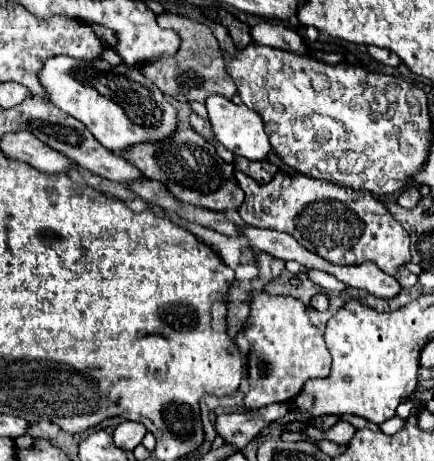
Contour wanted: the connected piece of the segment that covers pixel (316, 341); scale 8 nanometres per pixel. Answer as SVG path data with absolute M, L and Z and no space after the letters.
M253 293L251 329L247 339L251 343L251 355L255 363L265 363L267 373L261 375L245 397L247 409L259 409L271 403L285 403L295 399L307 379L323 379L331 371L331 355L323 341L323 333L311 325L305 307L293 297L275 297L269 293Z

